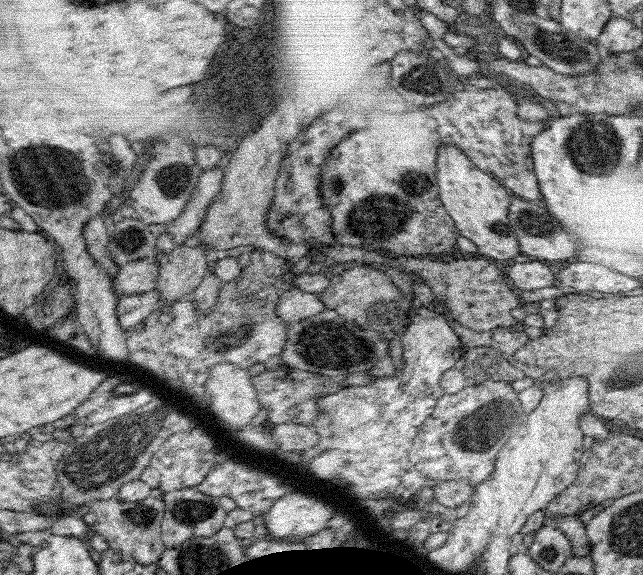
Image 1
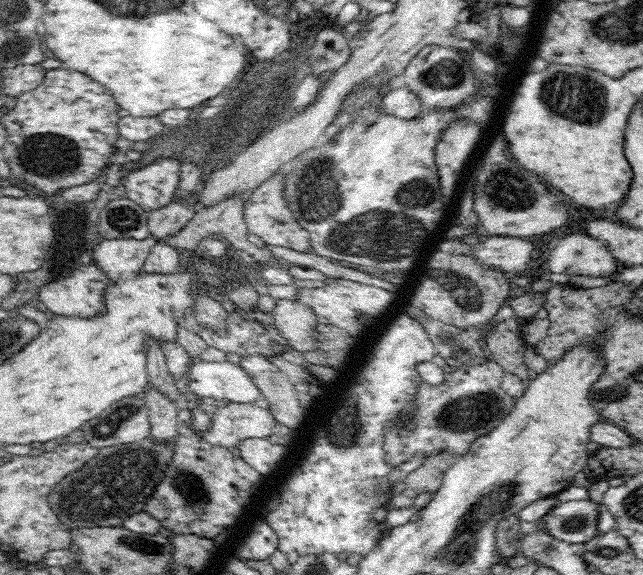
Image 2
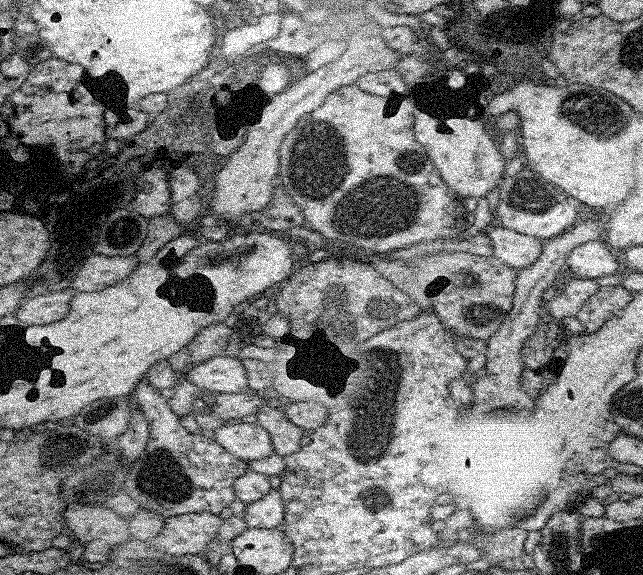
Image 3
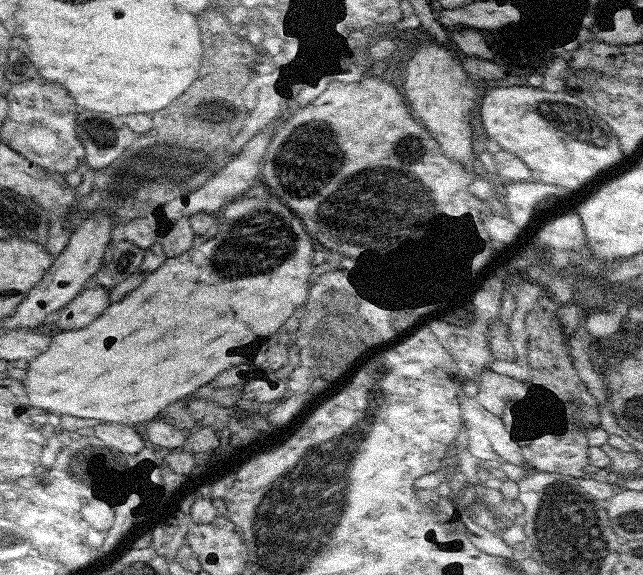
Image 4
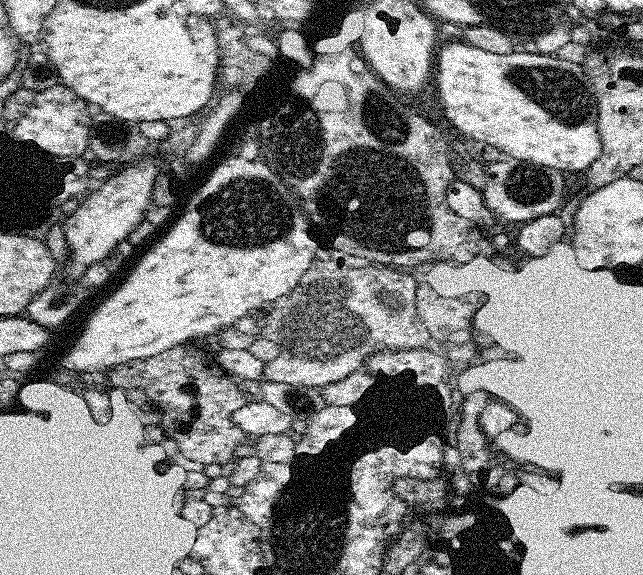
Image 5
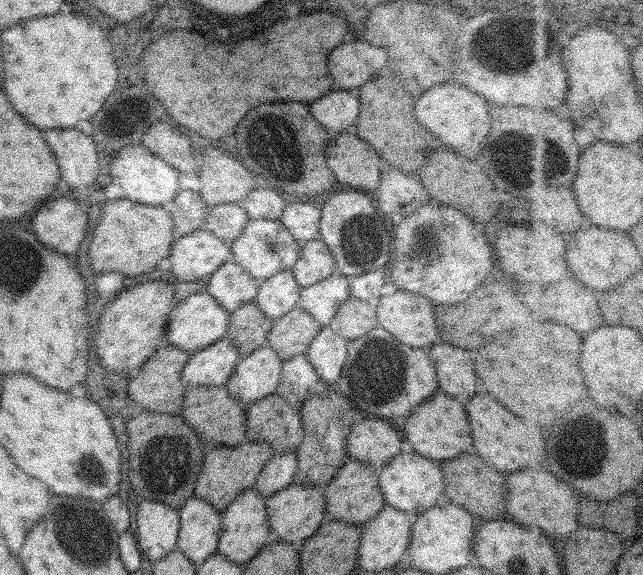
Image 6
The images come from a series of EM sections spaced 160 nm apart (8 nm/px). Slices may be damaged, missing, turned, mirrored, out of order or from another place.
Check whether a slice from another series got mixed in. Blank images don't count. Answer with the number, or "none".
6

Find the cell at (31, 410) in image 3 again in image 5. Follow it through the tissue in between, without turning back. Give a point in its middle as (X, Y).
(180, 278)

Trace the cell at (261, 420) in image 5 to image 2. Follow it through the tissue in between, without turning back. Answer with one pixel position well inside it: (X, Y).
(268, 458)

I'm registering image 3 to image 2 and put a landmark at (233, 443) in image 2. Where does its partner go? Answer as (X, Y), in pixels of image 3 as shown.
(208, 430)

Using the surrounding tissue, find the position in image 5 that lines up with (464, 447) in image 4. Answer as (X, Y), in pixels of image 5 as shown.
(461, 458)

